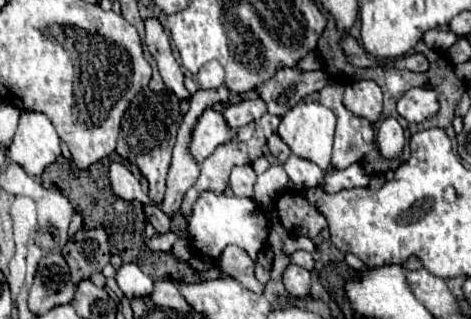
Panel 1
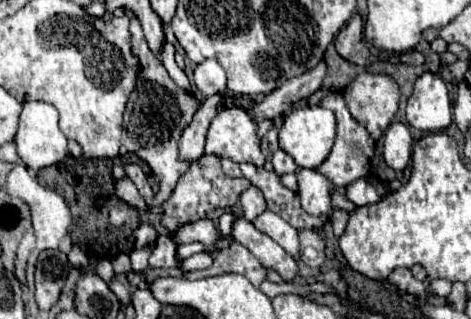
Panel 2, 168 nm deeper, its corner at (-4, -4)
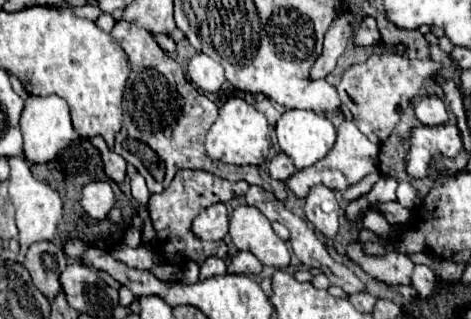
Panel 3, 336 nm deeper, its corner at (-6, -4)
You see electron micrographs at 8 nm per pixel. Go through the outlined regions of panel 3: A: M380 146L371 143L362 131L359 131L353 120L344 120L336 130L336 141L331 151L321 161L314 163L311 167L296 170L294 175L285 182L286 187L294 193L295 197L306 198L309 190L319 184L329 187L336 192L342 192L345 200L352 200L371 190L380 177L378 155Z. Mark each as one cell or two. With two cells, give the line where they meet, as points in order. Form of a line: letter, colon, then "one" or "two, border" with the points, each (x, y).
A: two, border (378, 172), (367, 174), (342, 192)

